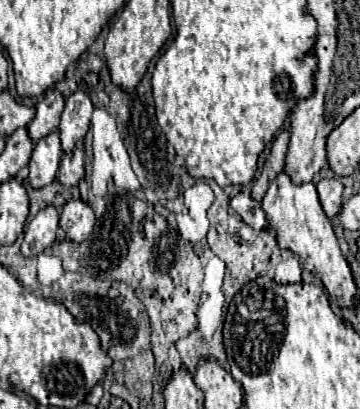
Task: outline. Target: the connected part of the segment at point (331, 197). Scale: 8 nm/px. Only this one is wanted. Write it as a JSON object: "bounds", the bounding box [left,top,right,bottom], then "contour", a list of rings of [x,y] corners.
{"bounds":[316,178,342,218],"contour":[[[320,178],[316,182],[320,204],[328,218],[334,218],[342,208],[342,182],[338,178]]]}

